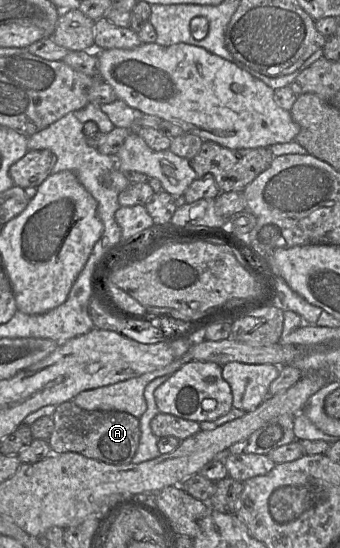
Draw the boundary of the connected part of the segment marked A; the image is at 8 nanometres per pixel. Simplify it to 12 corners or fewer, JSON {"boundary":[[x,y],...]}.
{"boundary":[[56,406],[52,454],[132,463],[140,420],[121,411]]}

